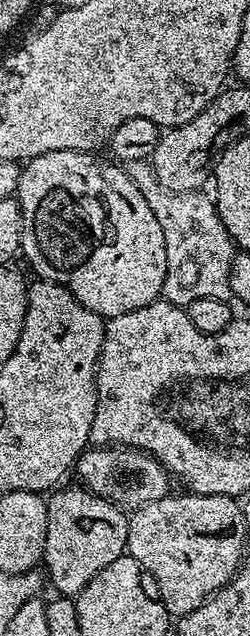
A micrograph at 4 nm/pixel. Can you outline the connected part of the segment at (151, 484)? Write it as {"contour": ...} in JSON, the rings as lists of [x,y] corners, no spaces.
{"contour":[[[96,445],[79,455],[79,461],[75,463],[73,470],[76,475],[79,473],[78,481],[82,485],[94,494],[100,494],[102,498],[108,498],[120,508],[134,508],[149,504],[153,500],[161,500],[166,498],[172,489],[168,470],[152,454],[138,446]]]}

